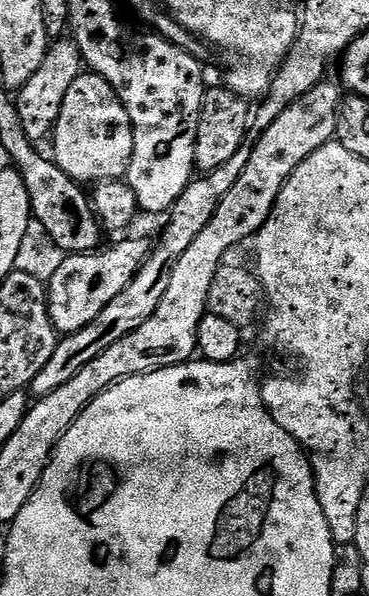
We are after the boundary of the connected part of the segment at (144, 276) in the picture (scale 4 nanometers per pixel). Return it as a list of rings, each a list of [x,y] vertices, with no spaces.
[[[253,144],[242,145],[240,151],[236,151],[236,155],[228,159],[228,163],[224,163],[224,167],[216,167],[216,171],[199,176],[188,183],[184,195],[180,195],[180,199],[176,199],[176,203],[170,208],[168,214],[170,222],[167,223],[162,238],[159,239],[158,245],[156,241],[151,248],[149,257],[146,258],[146,262],[140,267],[140,271],[134,276],[129,287],[120,291],[120,295],[116,295],[116,299],[112,299],[112,303],[108,303],[108,307],[104,307],[104,311],[100,311],[100,315],[96,315],[96,319],[92,319],[88,327],[75,333],[65,334],[59,340],[56,351],[52,351],[52,359],[44,363],[40,375],[36,375],[36,379],[32,379],[32,383],[28,386],[29,392],[35,398],[48,395],[56,391],[56,387],[64,387],[64,383],[76,379],[76,374],[84,371],[84,367],[88,367],[88,363],[92,363],[96,355],[108,351],[112,343],[120,343],[124,335],[132,335],[136,327],[152,319],[156,307],[160,307],[160,299],[164,299],[164,294],[172,283],[172,271],[176,271],[176,263],[180,263],[180,255],[184,255],[184,251],[192,247],[196,235],[200,235],[200,231],[208,227],[212,215],[216,215],[216,207],[220,199],[228,195],[229,189],[236,184],[236,179],[240,179],[244,167],[248,167],[248,158],[251,157],[253,150]]]

